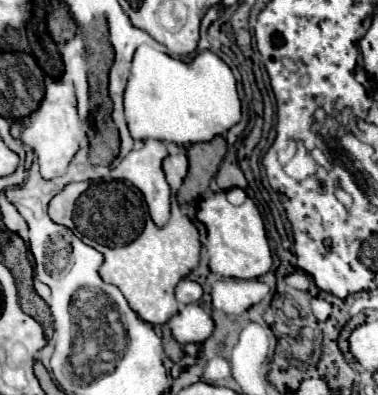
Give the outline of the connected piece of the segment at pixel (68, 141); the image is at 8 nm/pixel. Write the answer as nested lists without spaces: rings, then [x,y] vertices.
[[[46,78],[46,96],[42,98],[42,104],[38,106],[38,112],[30,116],[30,124],[22,132],[22,142],[26,148],[34,150],[40,164],[40,174],[46,180],[58,178],[66,172],[70,160],[80,148],[80,142],[84,140],[84,128],[78,118],[78,110],[74,108],[74,102],[70,102],[72,94],[64,92],[64,86],[56,86],[52,78]]]

